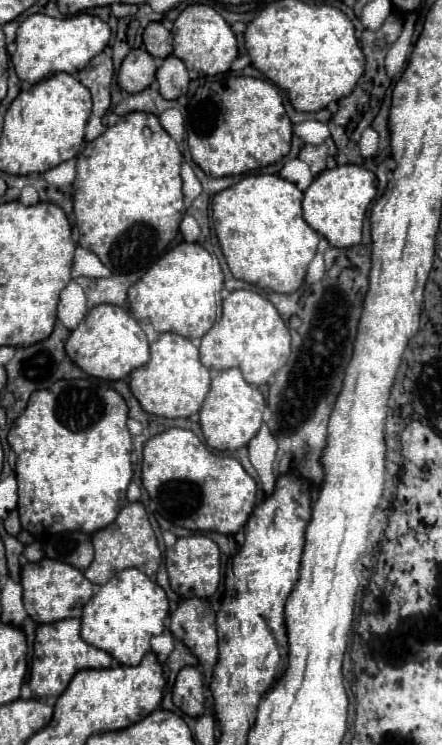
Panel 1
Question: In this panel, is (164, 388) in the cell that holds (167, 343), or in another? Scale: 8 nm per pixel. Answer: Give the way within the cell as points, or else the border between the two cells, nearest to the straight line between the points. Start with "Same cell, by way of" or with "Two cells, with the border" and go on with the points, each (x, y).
Same cell, by way of (169, 355), (164, 378)

